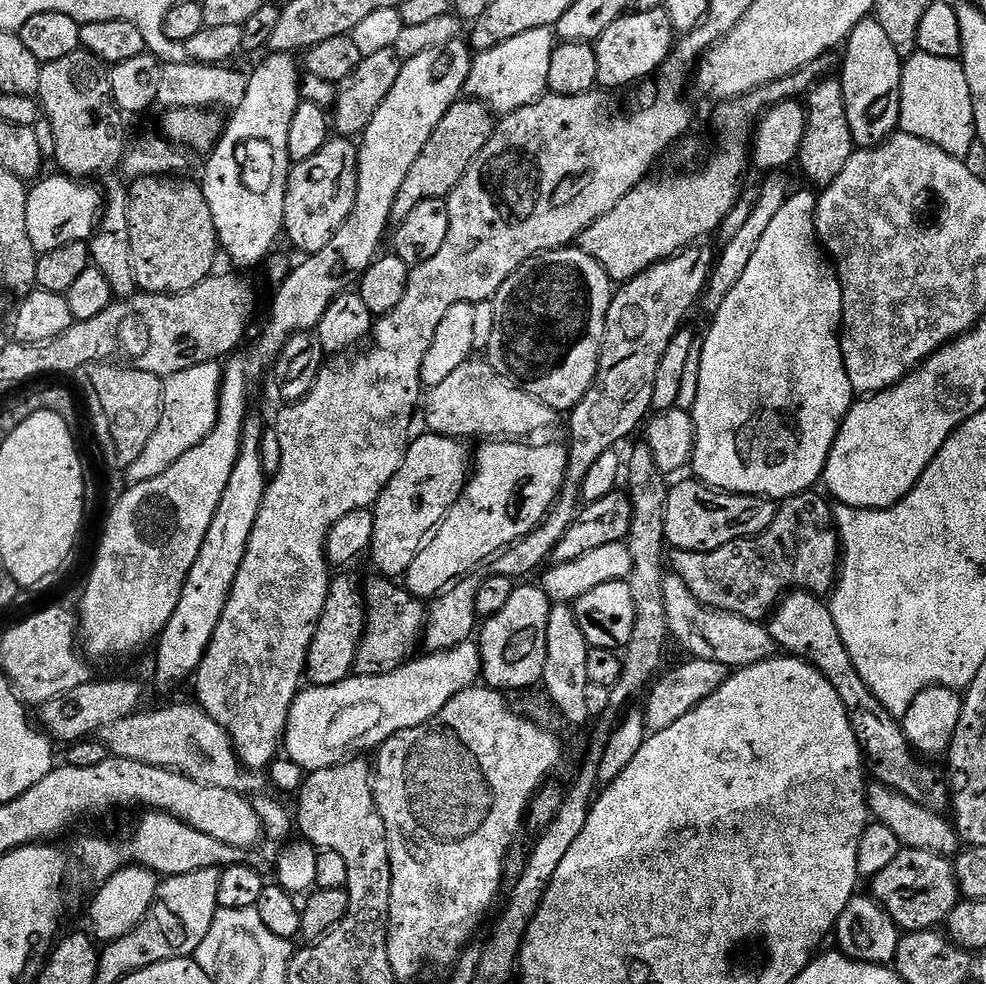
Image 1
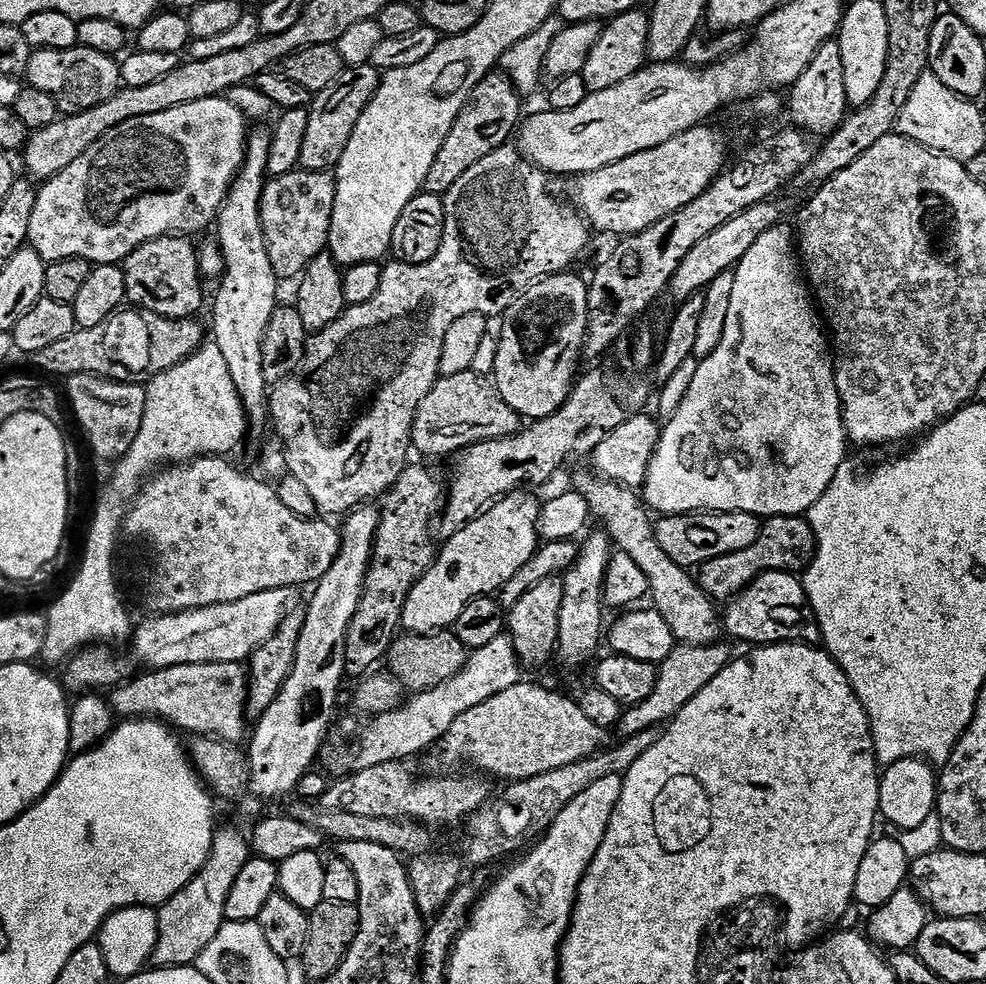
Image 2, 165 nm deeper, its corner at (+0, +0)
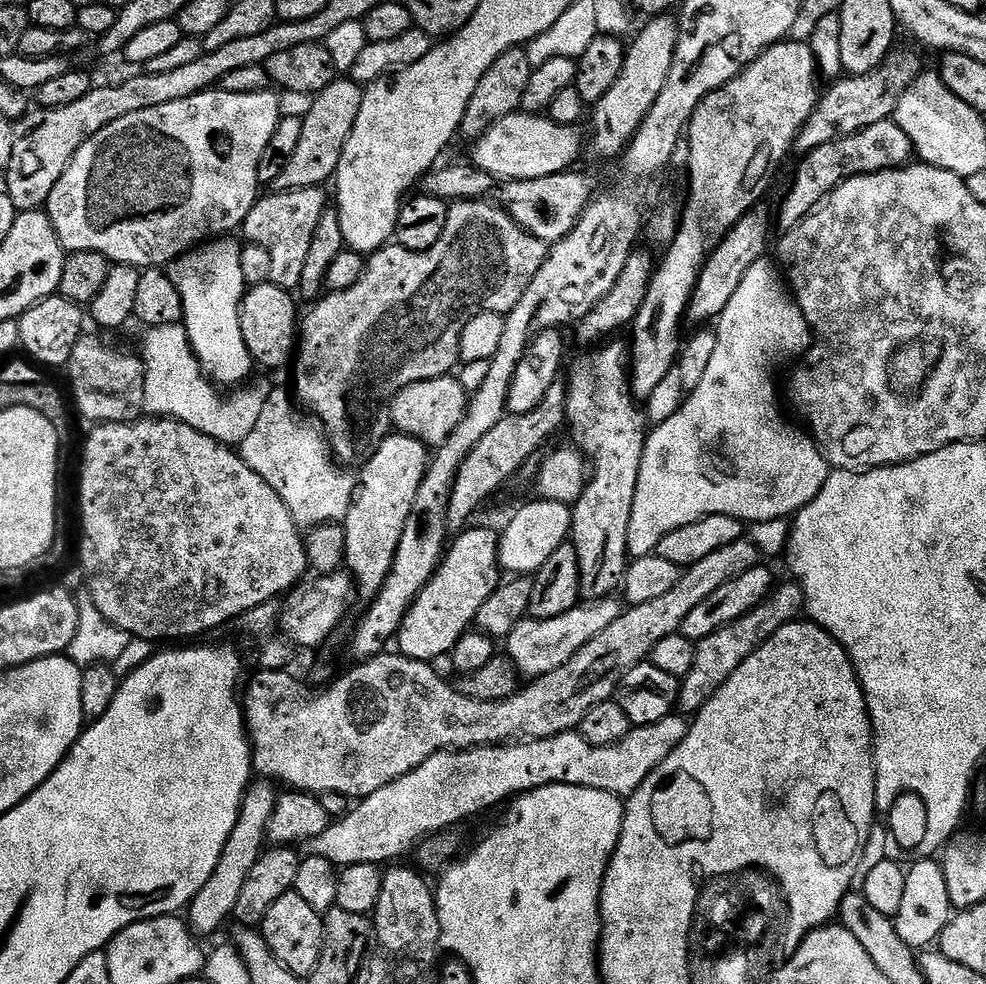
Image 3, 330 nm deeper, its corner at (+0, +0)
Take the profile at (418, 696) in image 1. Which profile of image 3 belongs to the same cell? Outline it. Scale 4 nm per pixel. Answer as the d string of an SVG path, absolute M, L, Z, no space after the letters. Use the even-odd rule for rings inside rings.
M605 598L591 602L581 602L574 610L566 610L558 618L546 618L545 620L533 620L522 618L518 626L506 637L506 655L516 667L517 673L524 678L535 678L550 674L550 670L558 670L558 666L566 666L590 638L598 638L614 618L618 618L622 611L622 604L619 599Z

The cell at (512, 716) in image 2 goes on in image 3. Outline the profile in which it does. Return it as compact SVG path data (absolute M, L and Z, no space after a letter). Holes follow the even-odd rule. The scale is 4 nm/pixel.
M673 714L662 718L662 722L634 726L622 738L613 744L598 746L586 742L586 738L579 731L563 732L550 738L529 740L527 742L509 742L506 744L484 744L481 748L462 748L459 750L445 750L436 752L422 766L410 770L402 778L382 786L382 790L374 790L374 794L363 797L340 819L333 819L328 828L318 838L307 841L309 853L318 858L328 859L335 866L349 864L375 864L377 866L396 862L403 852L411 853L420 841L436 835L437 832L455 829L456 824L492 808L495 804L503 805L526 792L533 792L536 788L551 784L573 784L583 788L593 788L609 792L621 798L633 796L646 782L646 778L680 745L682 738L686 738L689 721L683 715Z

